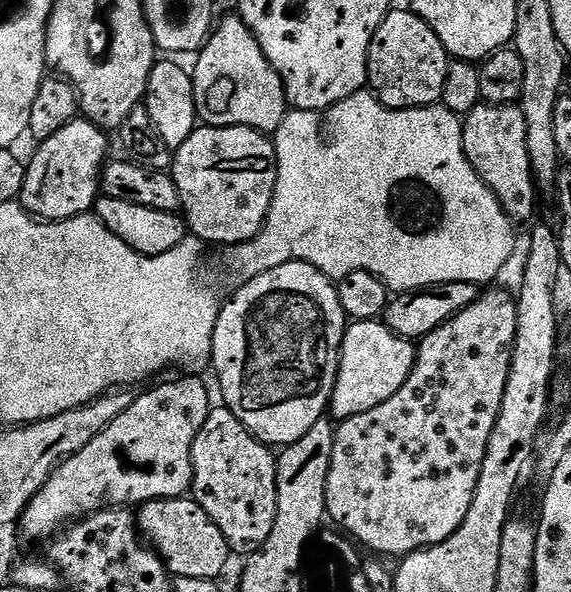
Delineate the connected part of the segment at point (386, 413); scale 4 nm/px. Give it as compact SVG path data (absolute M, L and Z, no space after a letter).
M489 289L486 293L485 290L478 292L475 303L471 303L471 307L459 311L454 317L447 319L443 327L421 338L416 346L417 358L407 383L403 383L403 387L399 387L399 391L395 391L395 395L391 395L387 403L379 403L375 411L363 411L363 415L355 415L336 426L335 451L331 451L331 471L327 471L327 495L325 496L325 511L330 522L333 520L335 524L342 525L342 527L337 527L344 530L354 542L374 549L377 552L374 554L384 555L386 558L397 557L396 559L404 559L410 553L417 553L421 549L443 543L451 539L455 531L461 529L463 519L467 519L467 511L471 511L471 503L475 499L491 433L495 431L495 425L503 407L503 395L507 391L518 327L517 298L512 292L508 293L505 289Z

